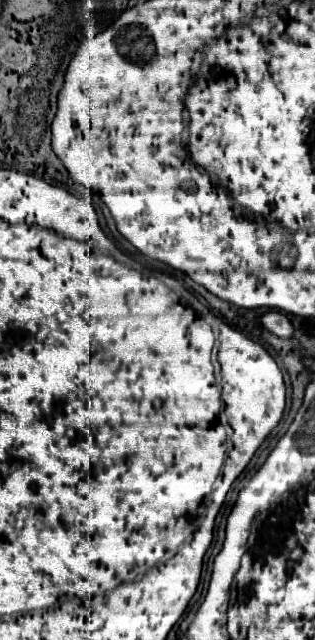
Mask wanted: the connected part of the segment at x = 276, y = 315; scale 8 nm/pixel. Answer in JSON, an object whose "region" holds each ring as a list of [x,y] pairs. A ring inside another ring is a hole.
{"region":[[[267,311],[267,313],[263,313],[261,315],[261,323],[263,323],[265,329],[269,329],[271,333],[275,333],[279,337],[289,337],[293,333],[291,321],[281,311]]]}

